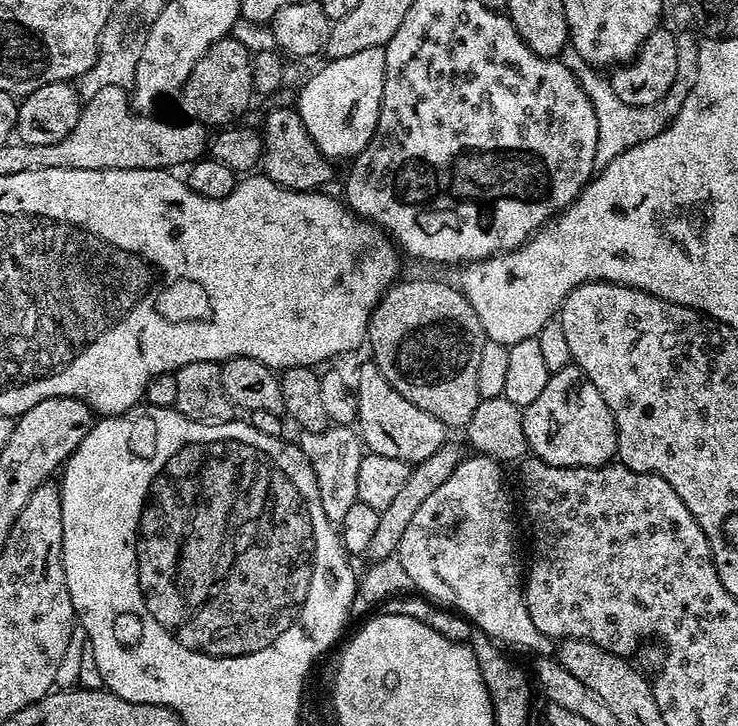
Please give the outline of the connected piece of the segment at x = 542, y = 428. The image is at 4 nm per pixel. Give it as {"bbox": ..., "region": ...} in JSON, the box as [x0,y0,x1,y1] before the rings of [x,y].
{"bbox":[523,366,617,468],"region":[[[569,366],[551,373],[542,394],[538,394],[531,406],[523,409],[523,413],[526,442],[531,455],[537,460],[567,468],[600,468],[617,455],[614,414],[610,406],[606,406],[606,398],[598,394],[598,386],[590,382],[581,368]]]}

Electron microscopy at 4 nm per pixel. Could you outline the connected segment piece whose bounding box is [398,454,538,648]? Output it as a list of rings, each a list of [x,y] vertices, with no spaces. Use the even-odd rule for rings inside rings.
[[[479,454],[461,460],[454,474],[450,474],[450,478],[446,478],[446,482],[422,502],[414,518],[410,518],[402,534],[398,555],[402,566],[406,566],[406,574],[410,574],[413,589],[441,605],[456,608],[452,610],[481,628],[493,640],[512,640],[516,648],[530,648],[538,640],[538,633],[534,622],[530,622],[524,601],[522,560],[520,564],[519,554],[512,552],[512,508],[508,505],[508,488],[504,485],[504,472],[500,468],[503,467],[497,461]]]

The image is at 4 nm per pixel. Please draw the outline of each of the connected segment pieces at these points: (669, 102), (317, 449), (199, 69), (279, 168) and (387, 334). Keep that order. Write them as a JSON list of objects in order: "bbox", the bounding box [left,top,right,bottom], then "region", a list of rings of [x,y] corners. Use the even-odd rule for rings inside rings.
[{"bbox":[560,48,689,161],"region":[[[570,48],[561,53],[560,59],[563,65],[576,78],[579,84],[586,92],[586,96],[590,98],[591,104],[594,106],[595,117],[598,119],[598,152],[597,157],[603,161],[612,160],[618,154],[631,147],[633,140],[657,136],[663,129],[668,128],[674,117],[681,112],[682,103],[686,102],[689,96],[689,87],[677,84],[672,87],[667,94],[658,102],[648,107],[634,107],[629,103],[622,102],[616,94],[611,81],[606,77],[602,77],[595,68],[595,65],[588,64],[576,49]]]},{"bbox":[298,426,362,524],"region":[[[330,426],[325,431],[305,432],[300,434],[298,447],[311,464],[319,486],[319,497],[322,498],[322,508],[333,524],[344,520],[350,506],[357,503],[357,474],[360,465],[362,448],[357,431],[352,427]]]},{"bbox":[178,38,254,126],"region":[[[225,38],[218,41],[190,70],[190,78],[186,78],[184,87],[178,93],[180,108],[187,119],[196,120],[207,126],[228,126],[248,108],[248,103],[254,97],[252,86],[253,53],[240,40]]]},{"bbox":[262,107,333,192],"region":[[[295,107],[292,108],[276,108],[262,123],[262,135],[264,138],[264,155],[262,157],[263,175],[269,176],[274,183],[283,188],[293,188],[295,192],[311,192],[313,190],[323,189],[324,184],[328,184],[332,180],[333,161],[329,157],[322,154],[322,150],[318,150],[318,146],[314,142],[314,138],[310,136],[306,130],[306,126],[302,122],[299,111]]]},{"bbox":[366,280,486,429],"region":[[[403,280],[393,284],[382,299],[376,303],[376,309],[372,311],[366,337],[367,347],[372,347],[371,363],[375,364],[378,371],[384,375],[386,382],[390,382],[390,386],[394,386],[394,390],[398,390],[398,394],[402,394],[402,398],[406,398],[406,402],[414,402],[414,406],[418,406],[418,410],[426,410],[426,414],[438,418],[438,422],[442,422],[445,429],[467,429],[470,418],[474,418],[474,410],[481,402],[478,394],[478,362],[482,358],[482,346],[486,339],[482,330],[482,322],[478,322],[478,314],[474,314],[474,306],[470,306],[470,302],[459,287],[452,285],[451,288],[450,285],[443,284],[440,280]]]}]

